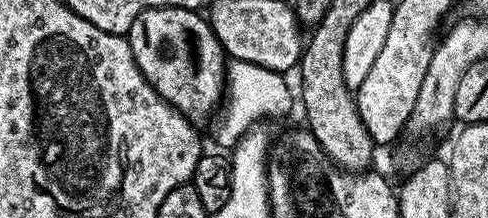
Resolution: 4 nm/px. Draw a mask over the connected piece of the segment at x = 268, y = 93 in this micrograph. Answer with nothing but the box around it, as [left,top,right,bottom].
[215,60,291,150]

